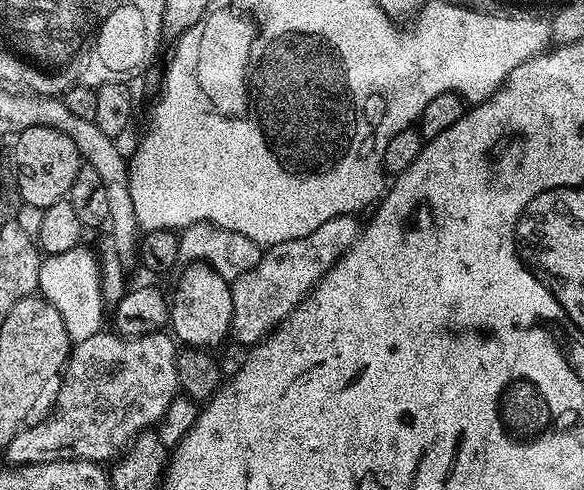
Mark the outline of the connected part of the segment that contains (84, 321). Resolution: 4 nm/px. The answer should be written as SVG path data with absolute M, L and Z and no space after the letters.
M84 247L66 250L66 254L44 256L38 274L39 295L49 300L58 314L62 314L62 323L66 325L66 334L73 345L94 338L94 334L102 331L106 324L106 305L100 293L100 262L95 251L92 253Z

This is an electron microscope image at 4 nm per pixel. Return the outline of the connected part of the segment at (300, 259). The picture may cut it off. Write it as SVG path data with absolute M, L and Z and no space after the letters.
M339 216L318 226L318 230L314 230L314 234L306 234L306 238L271 245L261 255L254 270L231 281L234 298L231 335L234 340L236 336L238 343L255 346L267 339L307 298L316 283L342 259L349 246L356 243L362 231L356 222L356 216Z

